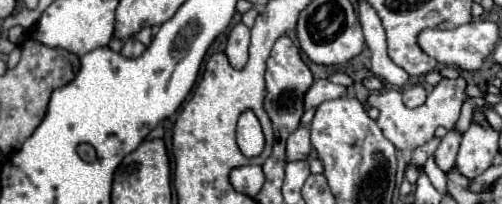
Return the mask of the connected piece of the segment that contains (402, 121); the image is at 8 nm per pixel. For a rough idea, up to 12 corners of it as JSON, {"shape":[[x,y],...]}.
{"shape":[[442,79],[410,109],[400,91],[372,91],[378,127],[396,149],[414,151],[448,131],[468,101],[466,79]]}

